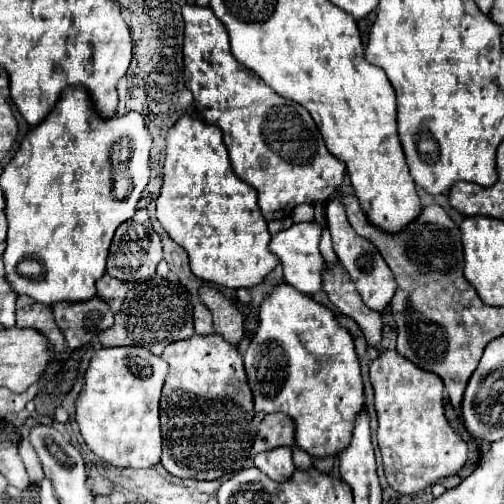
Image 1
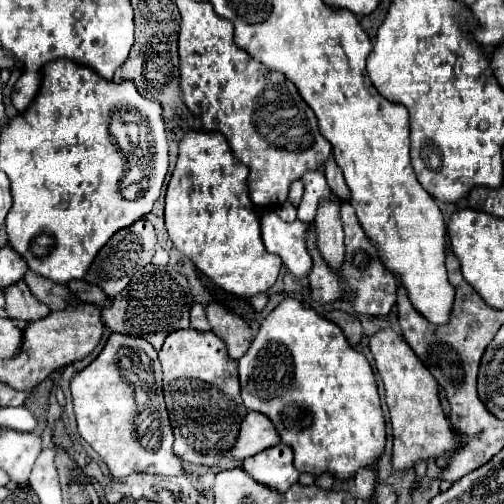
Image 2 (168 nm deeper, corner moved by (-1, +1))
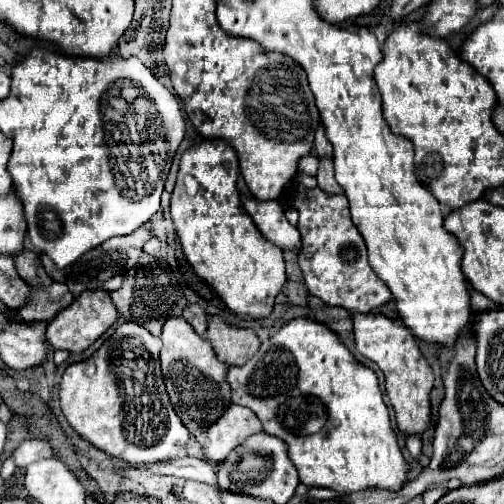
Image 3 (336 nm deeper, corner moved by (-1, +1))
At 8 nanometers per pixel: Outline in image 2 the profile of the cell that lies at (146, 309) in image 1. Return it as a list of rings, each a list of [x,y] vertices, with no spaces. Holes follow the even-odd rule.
[[[146,265],[146,269],[134,273],[134,281],[130,281],[130,285],[122,293],[118,293],[118,297],[114,297],[114,303],[110,307],[104,307],[102,321],[112,333],[142,337],[158,351],[172,331],[190,327],[192,305],[194,299],[184,275],[180,275],[172,267]]]

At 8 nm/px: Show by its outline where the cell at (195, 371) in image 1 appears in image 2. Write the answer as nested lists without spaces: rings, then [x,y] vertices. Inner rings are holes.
[[[172,331],[158,359],[164,371],[164,399],[174,431],[174,453],[192,465],[214,467],[230,453],[248,409],[242,405],[238,363],[226,353],[226,343],[212,331]]]

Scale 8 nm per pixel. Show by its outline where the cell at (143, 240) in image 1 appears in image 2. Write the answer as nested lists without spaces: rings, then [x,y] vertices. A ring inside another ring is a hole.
[[[138,219],[134,225],[130,225],[126,229],[120,229],[118,233],[114,233],[110,237],[110,241],[100,249],[100,253],[94,259],[94,263],[90,265],[84,281],[100,285],[108,297],[116,297],[130,283],[132,275],[138,269],[144,269],[146,265],[152,263],[154,251],[156,251],[154,227],[146,219]]]

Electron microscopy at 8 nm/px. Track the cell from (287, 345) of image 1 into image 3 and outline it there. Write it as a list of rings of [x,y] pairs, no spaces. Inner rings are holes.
[[[296,317],[292,319],[290,323],[286,323],[284,327],[278,329],[278,333],[274,333],[268,341],[262,343],[260,351],[244,365],[244,367],[228,367],[228,383],[230,383],[230,395],[232,395],[232,401],[236,405],[244,405],[248,409],[252,409],[258,419],[262,421],[262,427],[266,433],[286,441],[288,445],[288,455],[292,459],[292,463],[296,465],[298,473],[300,473],[300,481],[308,487],[326,487],[326,489],[332,489],[336,493],[354,493],[354,491],[364,491],[364,489],[372,489],[372,487],[378,487],[378,489],[388,489],[388,491],[398,491],[402,489],[402,485],[408,481],[408,471],[410,471],[410,465],[408,461],[404,459],[400,447],[398,447],[398,441],[396,441],[396,433],[392,431],[392,425],[390,425],[390,413],[388,413],[388,407],[384,405],[382,401],[382,393],[380,393],[380,387],[378,387],[378,379],[376,379],[376,373],[360,363],[356,363],[356,359],[352,357],[352,353],[338,341],[338,337],[322,323],[316,323],[312,319],[306,319],[306,317]]]

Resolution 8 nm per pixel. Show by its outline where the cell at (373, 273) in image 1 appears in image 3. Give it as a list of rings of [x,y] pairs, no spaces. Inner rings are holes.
[[[294,175],[294,179],[288,183],[288,189],[282,191],[282,199],[290,201],[290,205],[299,214],[298,231],[300,231],[301,243],[300,249],[298,249],[298,263],[300,263],[300,269],[302,269],[308,291],[312,295],[320,297],[326,305],[344,307],[348,311],[360,311],[360,313],[370,313],[372,309],[388,303],[392,299],[392,293],[386,287],[386,283],[382,279],[378,279],[378,275],[372,271],[372,267],[368,263],[366,245],[364,245],[364,239],[362,239],[360,231],[356,229],[356,225],[350,219],[349,203],[346,195],[328,195],[320,187],[314,187],[314,189],[308,191],[304,185],[300,185],[300,181],[296,177],[298,175]]]

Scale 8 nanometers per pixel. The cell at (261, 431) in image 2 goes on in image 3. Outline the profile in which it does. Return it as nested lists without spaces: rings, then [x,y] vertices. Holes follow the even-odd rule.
[[[232,403],[230,409],[226,409],[226,413],[222,413],[214,425],[204,429],[206,445],[202,447],[202,453],[206,459],[220,463],[234,447],[242,445],[246,437],[258,431],[262,431],[258,417],[250,409]]]

